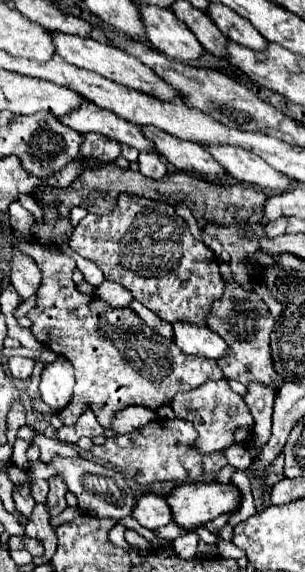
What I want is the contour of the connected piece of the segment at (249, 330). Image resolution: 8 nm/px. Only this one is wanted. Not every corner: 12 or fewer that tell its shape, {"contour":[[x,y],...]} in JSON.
{"contour":[[225,286],[207,326],[233,348],[227,380],[279,388],[269,354],[275,320],[255,292]]}

